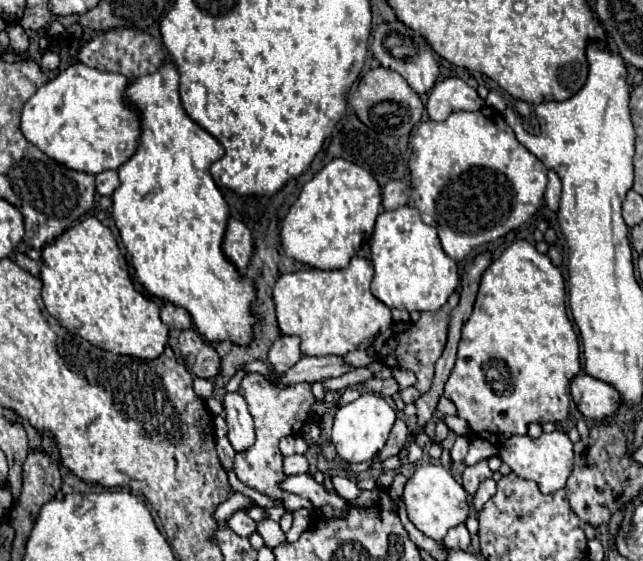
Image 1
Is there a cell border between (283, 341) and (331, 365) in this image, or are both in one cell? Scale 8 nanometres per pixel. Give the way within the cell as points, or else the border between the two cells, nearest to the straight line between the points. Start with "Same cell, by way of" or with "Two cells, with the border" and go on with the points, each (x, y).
Two cells, with the border (268, 365), (272, 365), (273, 371), (276, 371), (278, 374), (283, 374), (292, 368), (303, 355)

